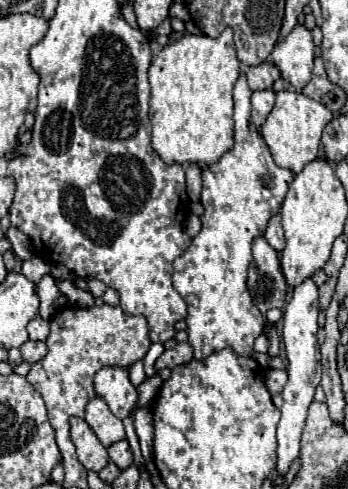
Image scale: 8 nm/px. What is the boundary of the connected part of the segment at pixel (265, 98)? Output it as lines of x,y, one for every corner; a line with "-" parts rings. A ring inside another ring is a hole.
254,92
252,94
252,122
254,126
260,130
260,126
264,124
264,120
268,118
270,110
274,108
274,92

